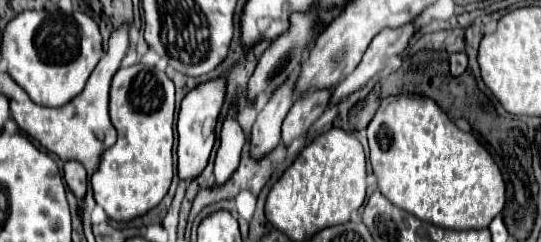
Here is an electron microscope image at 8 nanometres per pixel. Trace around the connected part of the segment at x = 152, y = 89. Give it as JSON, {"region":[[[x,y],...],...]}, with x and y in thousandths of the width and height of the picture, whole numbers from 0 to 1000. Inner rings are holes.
{"region":[[[264,260],[224,277],[205,343],[205,426],[201,467],[209,525],[216,541],[216,591],[201,607],[190,640],[183,707],[172,723],[176,831],[187,847],[201,905],[209,913],[242,913],[257,888],[268,888],[275,864],[290,855],[305,798],[312,789],[320,740],[320,467],[323,467],[323,351],[294,285],[272,277]]]}

